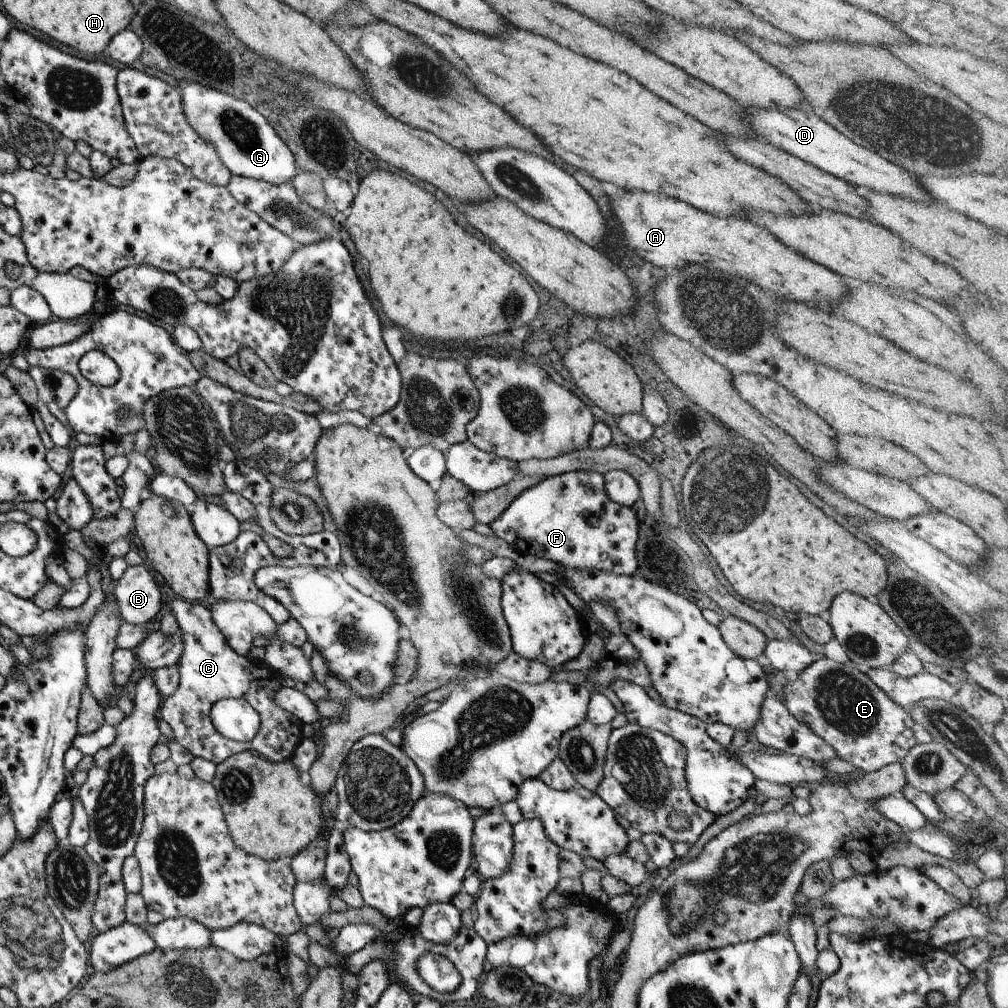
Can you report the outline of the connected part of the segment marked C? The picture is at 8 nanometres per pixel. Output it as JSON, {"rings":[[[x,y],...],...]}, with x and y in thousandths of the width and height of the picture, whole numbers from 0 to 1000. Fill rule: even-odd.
{"rings":[[[178,593],[166,595],[162,599],[162,602],[164,605],[168,605],[172,613],[174,613],[178,623],[178,631],[180,631],[180,651],[174,657],[177,671],[176,685],[170,690],[161,694],[162,698],[159,698],[156,707],[156,710],[170,722],[173,735],[178,740],[182,740],[191,751],[205,754],[213,760],[219,758],[219,756],[223,756],[227,750],[233,750],[233,748],[237,748],[237,746],[243,744],[251,744],[267,756],[288,754],[293,742],[301,733],[300,718],[291,708],[287,708],[281,702],[277,702],[273,698],[273,694],[271,694],[273,685],[280,682],[277,676],[278,670],[273,665],[268,664],[261,656],[253,657],[247,654],[246,650],[239,651],[233,649],[225,641],[225,637],[219,631],[219,627],[215,625],[215,621],[211,619],[206,603],[199,601],[199,599],[190,599],[184,595],[178,595]],[[227,692],[242,693],[257,708],[258,718],[255,728],[247,736],[233,736],[218,730],[206,714],[211,697]]]}

